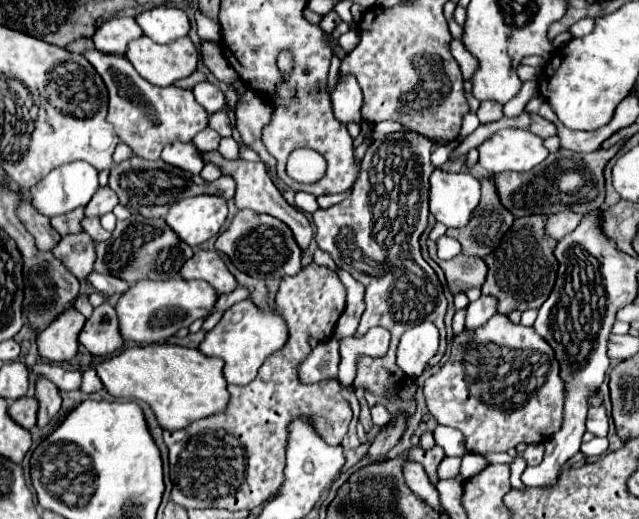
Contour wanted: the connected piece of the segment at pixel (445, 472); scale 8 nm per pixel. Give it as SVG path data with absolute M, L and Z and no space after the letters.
M445 457L445 460L439 464L439 480L449 480L459 476L461 460L460 457Z

